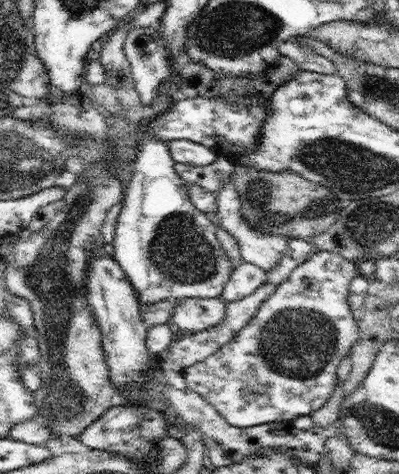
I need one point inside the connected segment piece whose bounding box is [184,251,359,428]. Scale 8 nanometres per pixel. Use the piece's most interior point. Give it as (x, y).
(281, 365)

